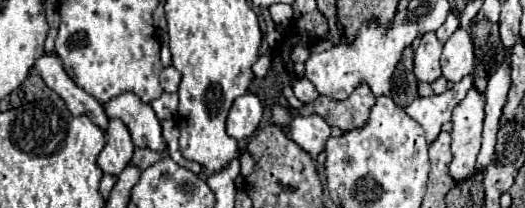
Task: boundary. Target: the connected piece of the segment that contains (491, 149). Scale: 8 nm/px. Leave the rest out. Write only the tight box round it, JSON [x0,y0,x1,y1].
[477,61,509,169]

